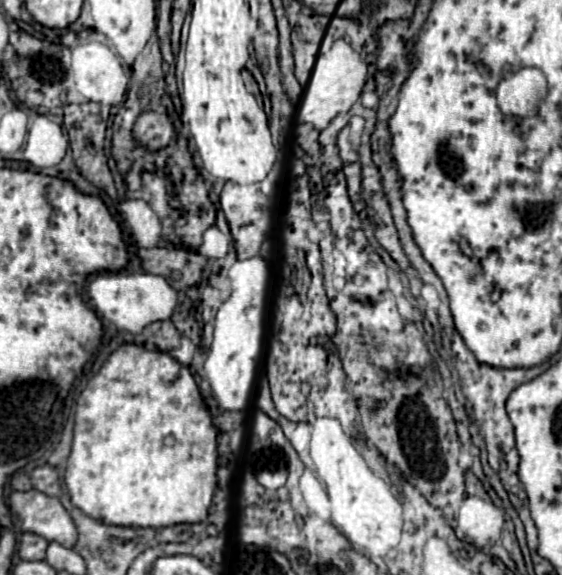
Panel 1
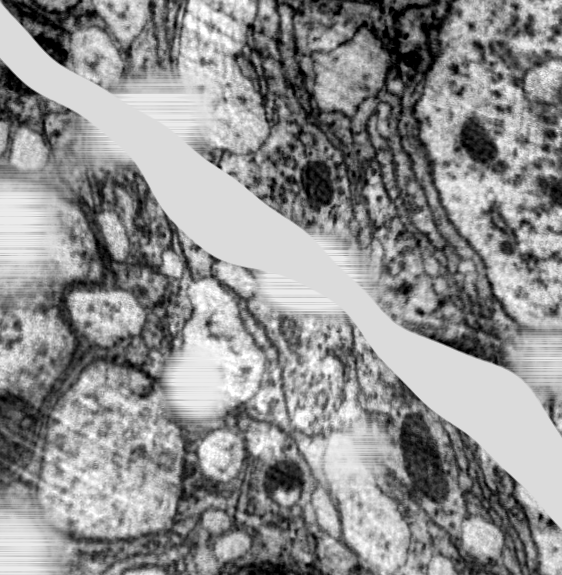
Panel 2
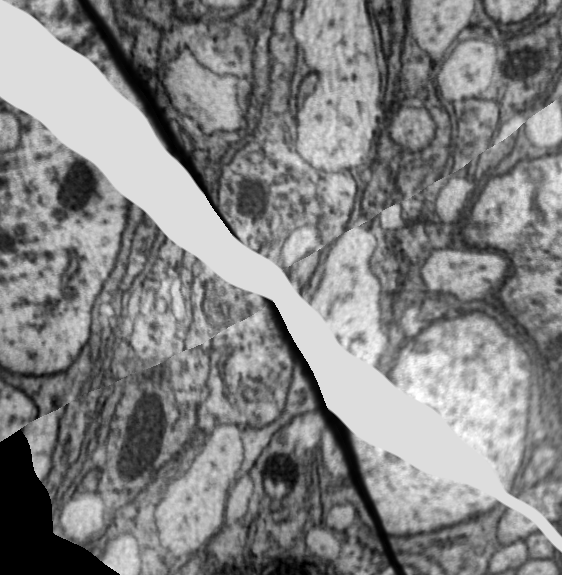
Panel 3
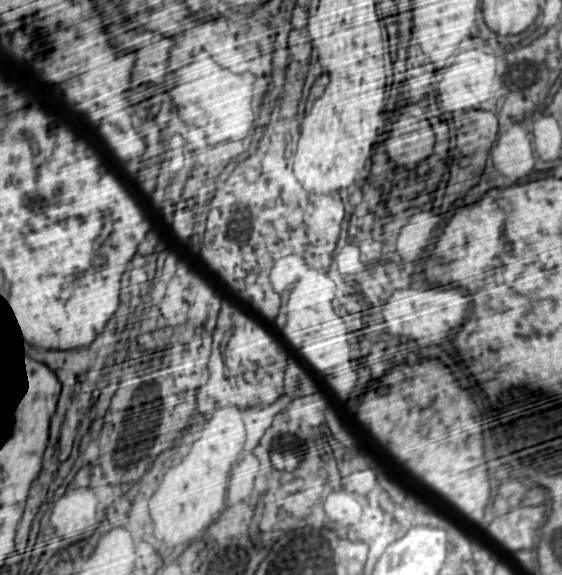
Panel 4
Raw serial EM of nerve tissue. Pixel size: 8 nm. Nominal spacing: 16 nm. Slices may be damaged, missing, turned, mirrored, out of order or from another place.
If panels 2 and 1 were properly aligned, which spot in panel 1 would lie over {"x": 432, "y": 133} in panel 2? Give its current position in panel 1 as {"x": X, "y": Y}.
{"x": 403, "y": 148}

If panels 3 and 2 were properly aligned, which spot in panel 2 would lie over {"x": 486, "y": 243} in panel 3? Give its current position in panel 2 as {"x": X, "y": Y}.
{"x": 84, "y": 277}

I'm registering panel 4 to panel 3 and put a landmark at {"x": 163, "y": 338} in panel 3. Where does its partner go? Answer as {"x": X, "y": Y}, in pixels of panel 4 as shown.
{"x": 198, "y": 300}

